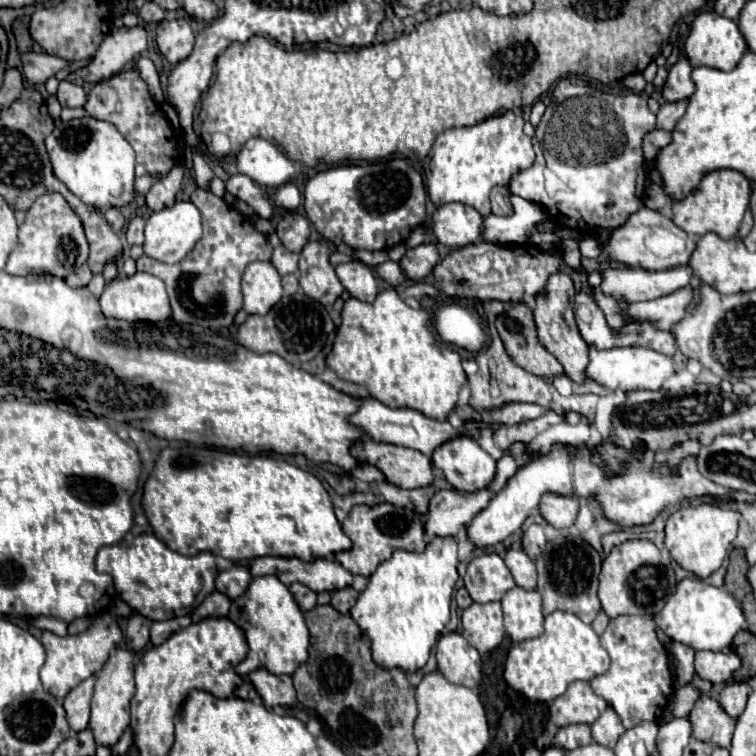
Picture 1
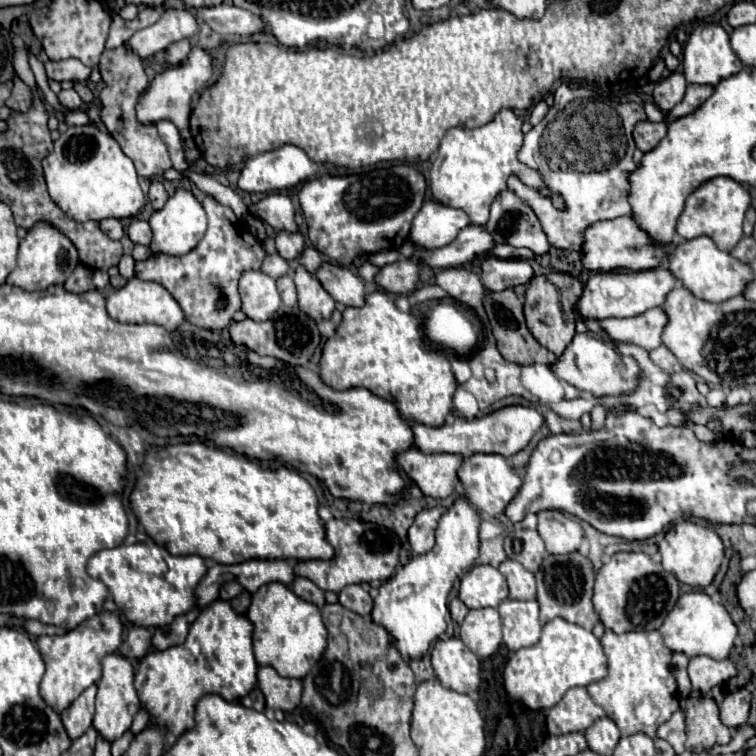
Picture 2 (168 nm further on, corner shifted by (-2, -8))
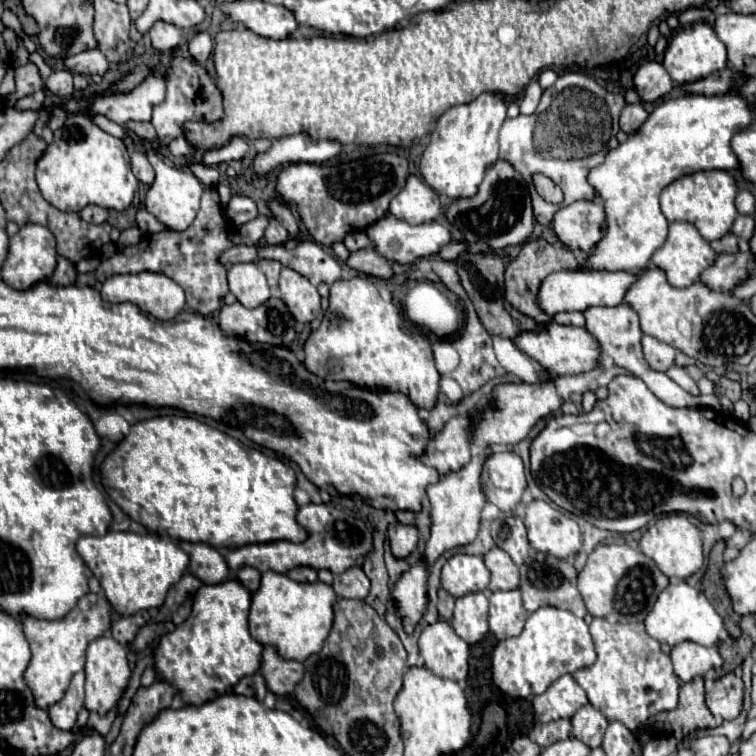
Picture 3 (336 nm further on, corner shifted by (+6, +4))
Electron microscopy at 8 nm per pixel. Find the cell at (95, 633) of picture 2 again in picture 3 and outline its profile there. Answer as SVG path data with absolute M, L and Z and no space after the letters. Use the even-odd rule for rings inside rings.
M88 592L78 600L76 608L66 618L50 622L50 620L38 620L38 618L26 616L22 620L22 626L24 626L24 636L32 650L32 660L24 672L24 682L32 690L36 706L42 710L48 710L52 704L56 704L64 696L70 684L70 678L76 672L84 670L86 646L98 636L104 636L108 632L110 604L104 594Z

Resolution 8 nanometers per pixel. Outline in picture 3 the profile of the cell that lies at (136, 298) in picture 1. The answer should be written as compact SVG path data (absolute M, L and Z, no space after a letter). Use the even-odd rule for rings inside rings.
M140 272L140 274L120 274L120 276L110 276L102 284L102 300L110 304L122 304L130 302L136 304L144 314L150 314L158 320L172 320L178 312L184 310L186 306L186 296L184 290L168 276L156 274L156 272Z

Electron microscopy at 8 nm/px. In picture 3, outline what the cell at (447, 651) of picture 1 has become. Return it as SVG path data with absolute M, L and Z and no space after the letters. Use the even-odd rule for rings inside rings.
M438 620L422 630L418 638L424 666L440 678L464 680L468 676L468 644L454 632L450 622Z

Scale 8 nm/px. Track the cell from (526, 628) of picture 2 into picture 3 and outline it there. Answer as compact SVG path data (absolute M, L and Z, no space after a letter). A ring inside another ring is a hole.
M520 590L490 594L490 632L498 638L518 636L524 628L528 612L522 606Z

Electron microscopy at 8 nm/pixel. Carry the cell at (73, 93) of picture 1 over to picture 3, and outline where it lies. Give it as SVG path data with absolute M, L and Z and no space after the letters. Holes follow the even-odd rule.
M58 70L58 72L52 72L46 82L44 82L46 90L50 90L54 96L58 98L70 98L74 88L72 88L72 74L68 70Z

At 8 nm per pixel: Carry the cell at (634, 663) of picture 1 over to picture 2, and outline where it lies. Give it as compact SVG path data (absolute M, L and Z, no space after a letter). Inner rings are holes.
M606 630L600 642L604 654L608 656L608 676L588 684L588 694L604 708L606 716L616 722L622 736L632 736L638 732L656 736L656 728L679 708L678 686L670 670L672 652L666 648L658 630L626 634Z

